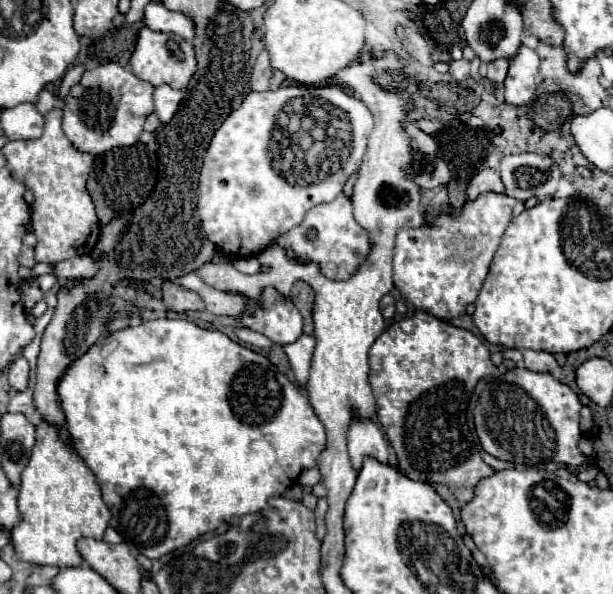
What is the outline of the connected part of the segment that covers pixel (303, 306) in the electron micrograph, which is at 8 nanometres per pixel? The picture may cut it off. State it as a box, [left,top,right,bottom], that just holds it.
[290,281,314,335]

